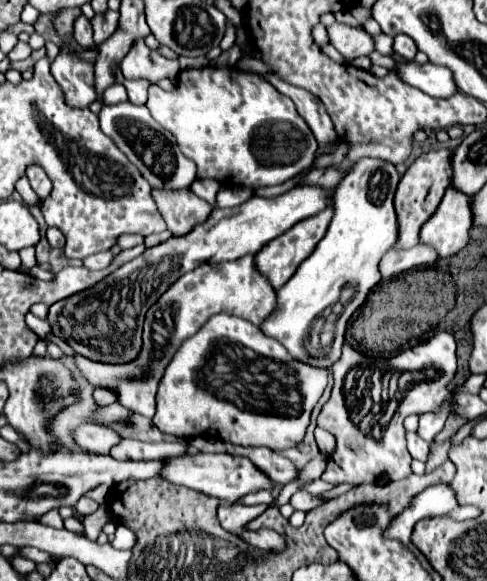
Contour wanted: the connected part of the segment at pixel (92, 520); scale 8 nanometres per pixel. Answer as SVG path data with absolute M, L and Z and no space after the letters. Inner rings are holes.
M107 503L100 505L98 508L94 513L82 519L86 535L93 541L98 538L102 527L109 522L112 516L110 506Z

